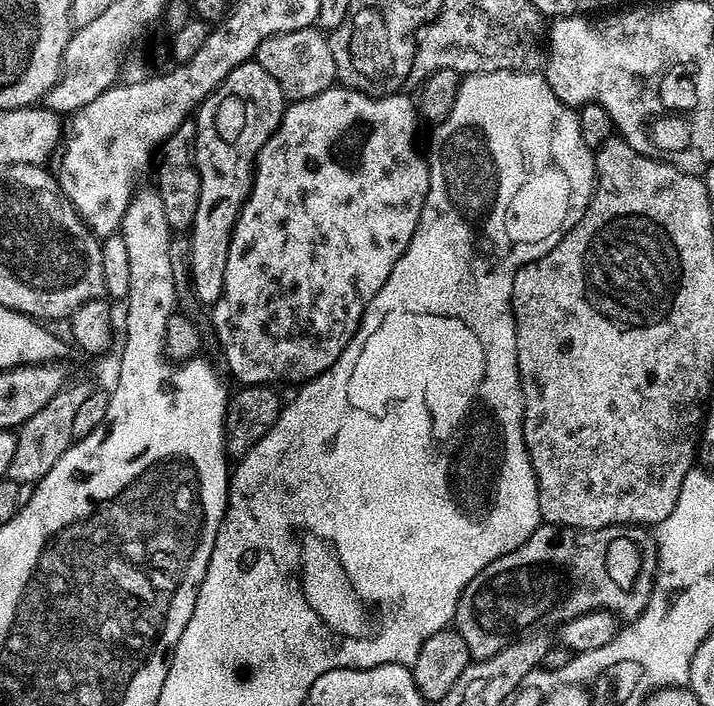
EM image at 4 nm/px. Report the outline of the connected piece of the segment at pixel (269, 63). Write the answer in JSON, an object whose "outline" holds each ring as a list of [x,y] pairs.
{"outline":[[[316,26],[299,28],[298,30],[290,30],[289,32],[280,32],[277,36],[266,38],[258,46],[254,60],[255,63],[262,66],[262,70],[266,70],[266,74],[270,74],[270,78],[274,78],[274,82],[278,82],[285,101],[288,102],[314,98],[318,94],[322,94],[322,90],[333,87],[337,83],[334,54],[330,54],[328,36]]]}

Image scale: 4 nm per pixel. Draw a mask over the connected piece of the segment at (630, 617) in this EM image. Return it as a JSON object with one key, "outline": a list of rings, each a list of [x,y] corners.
{"outline":[[[541,523],[522,546],[490,562],[462,590],[454,630],[462,634],[473,661],[478,661],[531,633],[543,616],[546,623],[559,626],[587,612],[603,610],[631,622],[646,610],[655,577],[656,542],[647,527],[581,530]]]}

